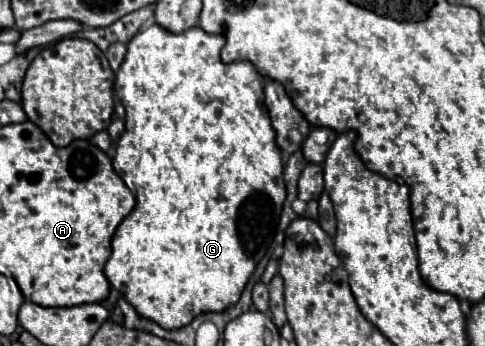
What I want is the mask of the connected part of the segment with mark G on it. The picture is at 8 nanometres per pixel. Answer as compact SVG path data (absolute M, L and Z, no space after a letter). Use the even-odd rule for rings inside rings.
M151 24L149 28L139 30L127 44L125 60L119 66L114 80L114 94L118 100L121 98L125 106L125 132L121 134L117 142L113 168L123 178L123 182L131 188L131 192L137 198L137 204L131 210L131 214L117 226L111 238L111 258L105 264L105 276L113 288L123 288L125 298L133 304L133 308L141 316L157 322L161 328L167 328L167 330L187 326L201 312L223 312L227 306L239 300L251 272L255 270L255 264L263 258L263 254L271 246L271 240L279 224L281 206L285 200L283 158L275 142L275 130L271 126L271 120L263 102L265 96L263 96L261 74L247 60L223 64L219 58L219 52L223 46L225 46L223 36L207 34L199 26L189 28L181 34L173 34L159 24Z

